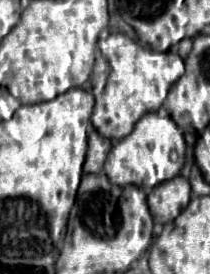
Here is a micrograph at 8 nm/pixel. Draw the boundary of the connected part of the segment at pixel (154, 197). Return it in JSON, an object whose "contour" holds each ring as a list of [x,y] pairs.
{"contour":[[[181,175],[173,177],[173,179],[165,181],[165,183],[159,183],[147,195],[151,215],[159,223],[173,221],[187,207],[189,199],[191,199],[191,185]]]}

